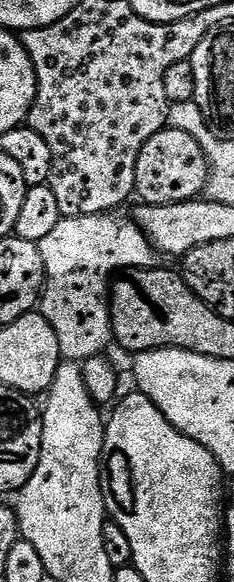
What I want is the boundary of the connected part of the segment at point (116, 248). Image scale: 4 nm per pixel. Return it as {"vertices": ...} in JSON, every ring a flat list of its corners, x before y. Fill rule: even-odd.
{"vertices":[[108,212,83,217,63,217,43,241,37,242,46,272,46,283,40,298,40,312,44,319,48,319,52,331,56,331,56,343,60,343,63,358,68,361,81,363,93,357,101,357,107,352,106,348,112,345,114,331,110,327,108,304,112,278,128,269,153,269,159,264,160,254,150,244,149,237,142,232,137,220,130,218,129,221,126,217,114,216,118,215]]}

